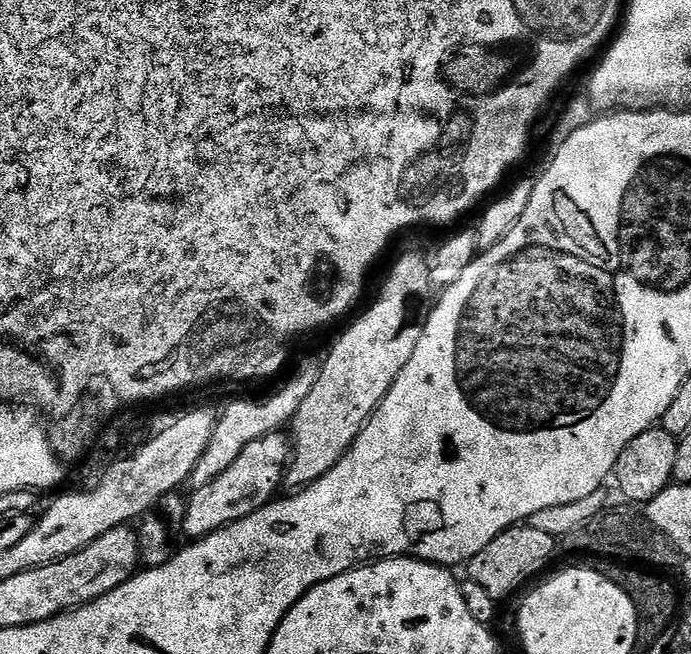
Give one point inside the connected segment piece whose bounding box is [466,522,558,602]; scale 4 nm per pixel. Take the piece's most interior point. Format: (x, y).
(518, 554)

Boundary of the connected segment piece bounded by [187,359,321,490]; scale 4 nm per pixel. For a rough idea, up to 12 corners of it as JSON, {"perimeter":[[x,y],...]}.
{"perimeter":[[304,360],[277,392],[232,400],[187,487],[210,486],[238,454],[287,429],[318,382]]}

